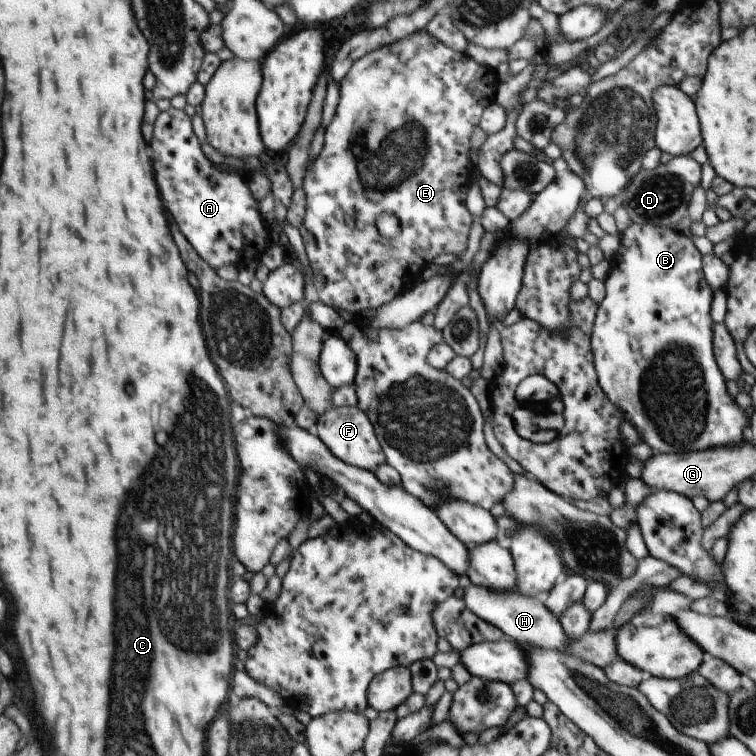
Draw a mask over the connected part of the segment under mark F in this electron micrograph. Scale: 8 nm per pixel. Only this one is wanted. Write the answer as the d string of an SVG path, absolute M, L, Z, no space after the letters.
M331 407L325 410L319 418L316 418L315 431L313 434L325 444L325 448L339 458L341 462L374 472L381 465L385 464L385 458L373 432L373 426L369 422L369 418L359 407Z

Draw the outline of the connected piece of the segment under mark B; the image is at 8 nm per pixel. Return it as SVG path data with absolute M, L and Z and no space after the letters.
M632 223L618 237L619 248L610 259L610 269L602 281L605 294L597 305L591 335L597 386L653 454L683 454L745 442L743 430L749 428L749 418L727 396L724 375L712 353L709 304L713 291L701 272L701 254L687 236L673 232L673 228Z

